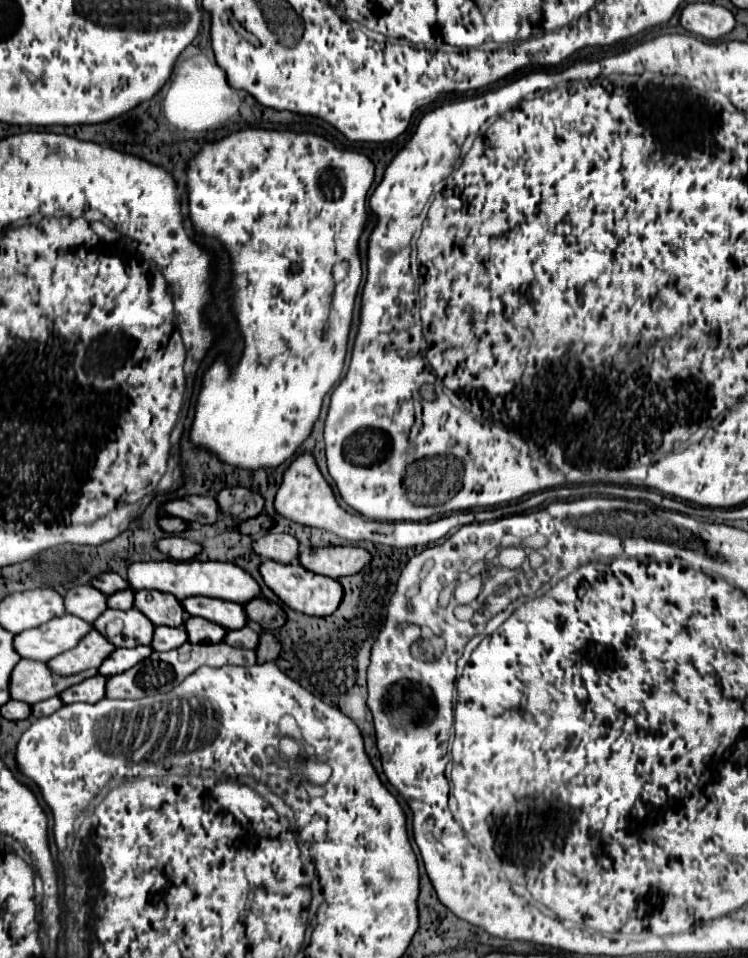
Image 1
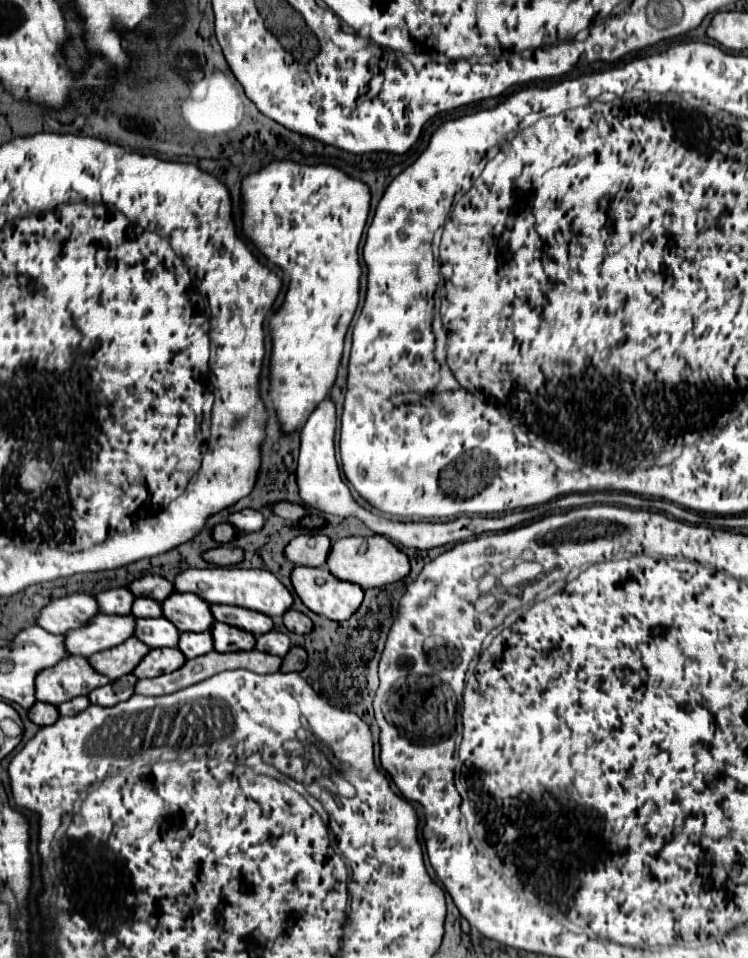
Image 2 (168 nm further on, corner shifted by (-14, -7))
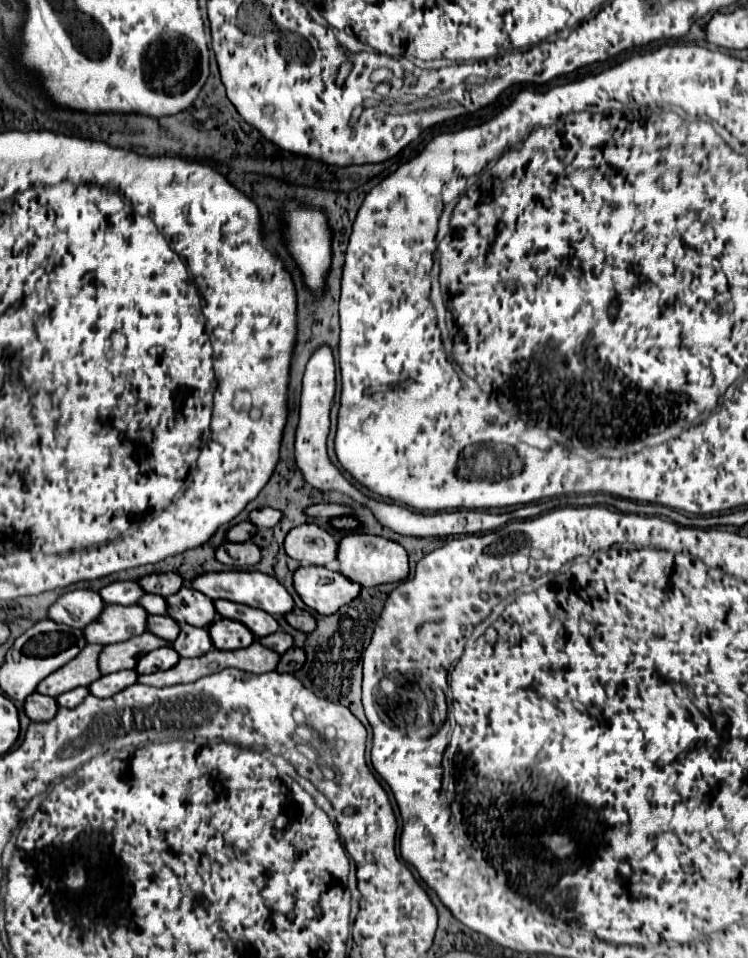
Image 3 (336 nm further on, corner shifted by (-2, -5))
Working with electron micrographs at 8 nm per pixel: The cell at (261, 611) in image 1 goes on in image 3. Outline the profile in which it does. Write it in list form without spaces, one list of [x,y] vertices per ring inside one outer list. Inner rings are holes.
[[[295,607],[291,613],[287,613],[285,619],[289,621],[291,627],[295,627],[295,629],[299,629],[299,631],[303,631],[303,633],[311,633],[311,631],[315,629],[315,625],[317,625],[315,617],[313,617],[309,611],[301,611],[301,609],[297,609],[297,607]]]

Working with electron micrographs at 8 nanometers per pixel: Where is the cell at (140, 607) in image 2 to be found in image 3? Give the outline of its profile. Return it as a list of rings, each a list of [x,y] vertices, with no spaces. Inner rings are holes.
[[[147,593],[139,603],[153,615],[165,615],[167,613],[167,601],[163,597],[159,597],[159,595]]]

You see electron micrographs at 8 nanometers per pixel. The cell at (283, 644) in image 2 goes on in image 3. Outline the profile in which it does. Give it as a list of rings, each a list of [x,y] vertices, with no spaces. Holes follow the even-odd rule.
[[[279,631],[279,633],[273,633],[273,635],[269,635],[269,637],[263,637],[263,639],[259,639],[263,645],[267,645],[269,649],[275,649],[277,653],[285,653],[287,649],[291,649],[293,647],[293,637],[289,635],[289,633],[285,633],[285,631]]]

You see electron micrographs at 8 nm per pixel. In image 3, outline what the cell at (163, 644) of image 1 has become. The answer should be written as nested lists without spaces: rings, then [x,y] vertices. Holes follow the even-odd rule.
[[[181,625],[181,633],[173,641],[173,647],[181,657],[201,657],[209,649],[213,649],[207,629],[193,625]]]

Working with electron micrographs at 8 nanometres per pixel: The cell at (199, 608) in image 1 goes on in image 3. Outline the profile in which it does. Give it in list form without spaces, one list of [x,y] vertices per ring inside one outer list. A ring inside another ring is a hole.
[[[223,599],[215,601],[215,607],[221,617],[241,621],[243,625],[247,625],[257,639],[267,637],[279,629],[279,623],[269,613],[263,613],[263,609],[253,609],[253,607],[239,605],[233,601],[223,601]]]

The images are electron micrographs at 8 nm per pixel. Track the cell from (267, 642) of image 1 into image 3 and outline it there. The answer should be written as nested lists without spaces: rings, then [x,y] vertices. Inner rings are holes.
[[[293,647],[293,649],[289,649],[287,653],[281,655],[277,671],[279,673],[295,673],[303,667],[303,663],[305,663],[305,651],[299,649],[299,647]]]

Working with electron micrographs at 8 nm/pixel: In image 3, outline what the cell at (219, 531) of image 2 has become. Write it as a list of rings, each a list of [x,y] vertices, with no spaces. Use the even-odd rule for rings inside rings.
[[[245,521],[245,523],[239,523],[227,531],[227,541],[247,541],[255,535],[257,535],[257,527],[253,523]]]

